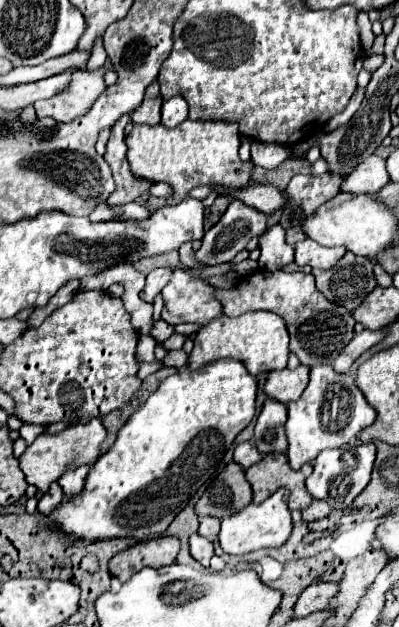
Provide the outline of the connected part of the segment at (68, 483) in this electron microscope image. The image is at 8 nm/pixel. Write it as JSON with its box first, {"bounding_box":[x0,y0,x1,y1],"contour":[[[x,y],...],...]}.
{"bounding_box":[58,465,90,497],"contour":[[[84,465],[84,467],[76,467],[76,469],[72,469],[72,471],[68,471],[68,473],[62,475],[62,479],[60,479],[58,483],[62,485],[66,497],[78,495],[78,493],[82,491],[82,487],[84,487],[84,479],[86,479],[88,471],[90,471],[90,467]]]}

